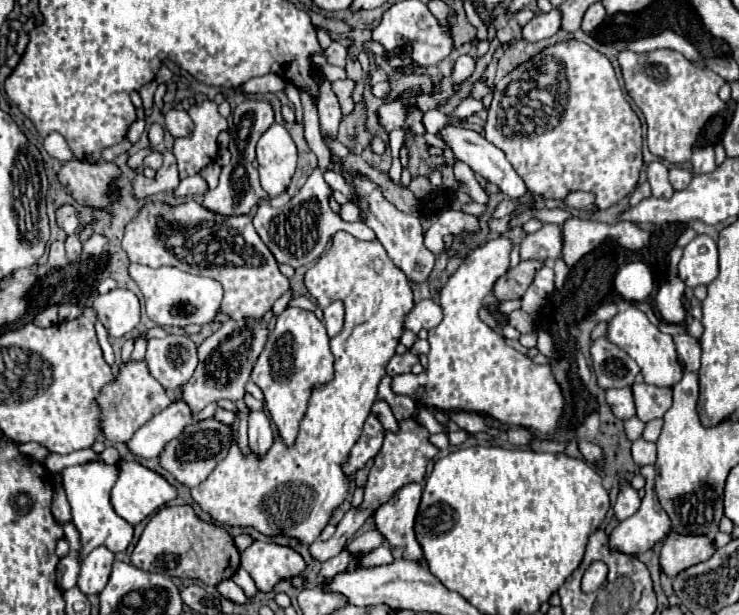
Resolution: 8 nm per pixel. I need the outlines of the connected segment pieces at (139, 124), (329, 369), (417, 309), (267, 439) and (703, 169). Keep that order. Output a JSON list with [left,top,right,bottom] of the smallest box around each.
[[126,119,145,144],[251,306,333,444],[403,300,443,334],[249,410,273,454],[691,145,715,174]]

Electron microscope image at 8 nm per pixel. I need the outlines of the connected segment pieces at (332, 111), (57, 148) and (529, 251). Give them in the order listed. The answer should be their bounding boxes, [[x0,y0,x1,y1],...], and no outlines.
[[317,74,341,138],[43,132,73,162],[521,224,563,260]]

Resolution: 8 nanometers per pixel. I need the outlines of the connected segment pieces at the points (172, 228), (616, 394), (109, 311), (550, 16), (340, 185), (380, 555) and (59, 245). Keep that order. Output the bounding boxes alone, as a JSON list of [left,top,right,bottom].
[[121,200,289,320],[607,388,635,420],[93,288,139,338],[523,8,561,42],[325,172,357,201],[363,546,393,568],[49,242,67,268]]

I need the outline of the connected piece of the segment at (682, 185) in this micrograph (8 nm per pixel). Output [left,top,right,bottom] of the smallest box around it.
[669,166,693,190]

